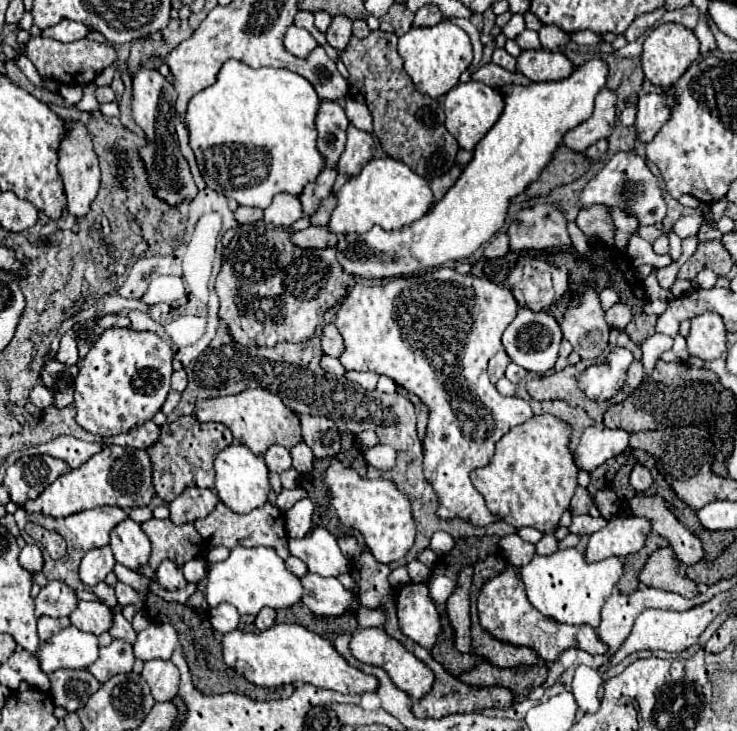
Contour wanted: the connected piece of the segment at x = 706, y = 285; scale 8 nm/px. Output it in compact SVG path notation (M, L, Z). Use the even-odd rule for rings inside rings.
M702 269L694 279L692 279L692 285L694 289L712 289L714 283L716 283L716 273L710 271L710 269Z

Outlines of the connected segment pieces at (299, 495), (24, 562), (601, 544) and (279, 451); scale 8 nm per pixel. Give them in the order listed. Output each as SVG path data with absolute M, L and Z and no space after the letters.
M296 487L296 489L292 489L292 491L284 489L284 491L278 495L276 505L278 505L280 511L288 511L296 501L300 501L300 499L304 499L304 497L306 497L306 491L304 491L302 487Z
M22 549L20 553L20 565L28 569L30 573L42 569L42 553L40 549Z
M614 517L604 529L594 533L588 541L586 561L602 561L612 555L626 557L638 553L652 531L652 521L644 517Z
M272 445L266 453L264 453L264 459L266 459L266 465L270 471L274 473L282 473L286 469L292 467L292 459L290 459L290 451L282 445Z

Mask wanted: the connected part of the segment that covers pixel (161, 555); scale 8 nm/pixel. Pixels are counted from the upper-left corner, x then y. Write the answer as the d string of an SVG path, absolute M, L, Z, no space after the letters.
M150 519L140 527L152 543L152 569L156 569L164 559L172 559L176 565L184 565L186 561L194 559L202 549L202 537L192 523L174 525L170 519Z

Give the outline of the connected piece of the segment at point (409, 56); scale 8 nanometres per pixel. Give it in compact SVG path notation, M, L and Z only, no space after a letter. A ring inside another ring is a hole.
M448 19L434 27L412 27L398 39L398 53L404 61L406 73L414 81L414 87L430 97L440 97L456 87L458 77L472 63L472 45L468 35Z

